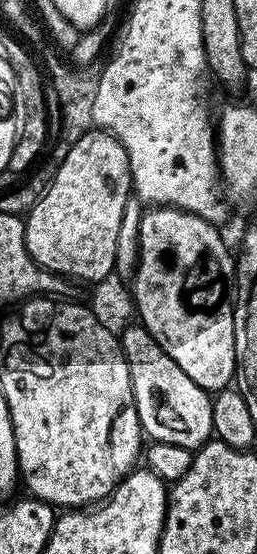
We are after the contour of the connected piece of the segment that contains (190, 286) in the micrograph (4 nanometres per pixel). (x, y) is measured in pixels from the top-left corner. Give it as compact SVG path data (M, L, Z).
M152 207L145 210L141 217L140 225L140 254L136 263L135 274L130 279L130 294L134 300L134 311L143 325L156 342L163 346L172 360L204 391L215 393L225 390L235 380L236 377L236 346L234 345L234 288L236 285L236 259L234 251L224 244L224 239L220 236L221 228L214 223L207 223L202 217L191 215L185 211L179 211L176 207Z

